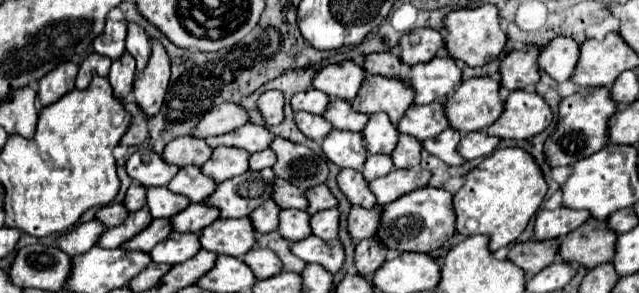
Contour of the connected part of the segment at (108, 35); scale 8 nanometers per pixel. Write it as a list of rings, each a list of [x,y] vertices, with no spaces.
[[[107,20],[103,32],[91,42],[91,46],[97,54],[103,54],[103,56],[109,56],[111,60],[115,60],[125,52],[125,36],[127,36],[125,22]]]

